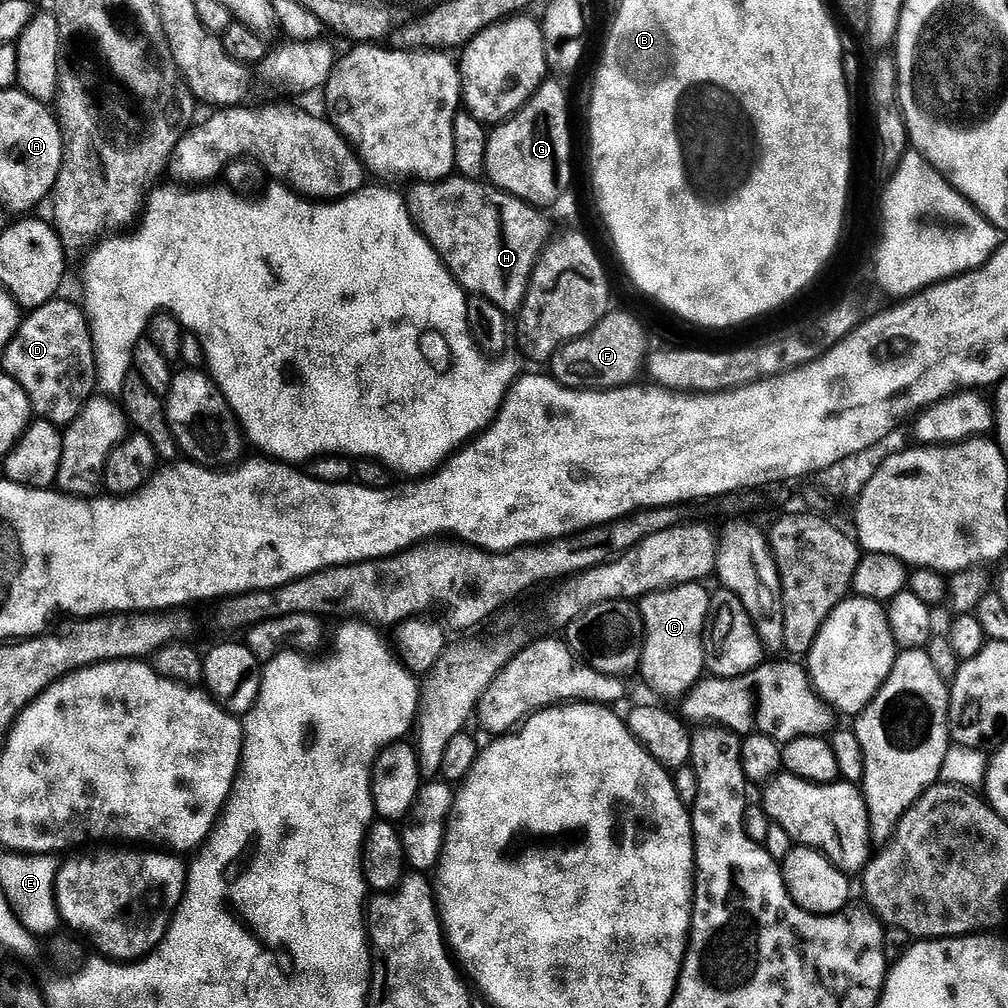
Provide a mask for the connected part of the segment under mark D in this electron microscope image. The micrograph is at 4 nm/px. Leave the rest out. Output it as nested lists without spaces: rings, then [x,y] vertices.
[[[64,299],[31,309],[21,319],[12,341],[2,349],[3,375],[22,386],[39,419],[57,426],[72,424],[97,391],[96,355],[87,315],[79,303],[71,304]]]

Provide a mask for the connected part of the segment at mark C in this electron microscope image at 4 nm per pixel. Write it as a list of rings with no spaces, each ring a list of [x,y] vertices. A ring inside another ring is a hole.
[[[703,583],[679,584],[661,592],[651,592],[649,596],[639,601],[640,616],[644,619],[644,649],[638,669],[638,676],[644,679],[644,684],[652,692],[661,696],[659,699],[683,701],[692,691],[693,686],[700,683],[705,675],[704,667],[704,630],[708,618],[709,589],[704,589]]]

